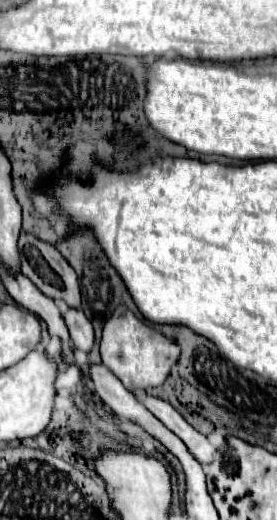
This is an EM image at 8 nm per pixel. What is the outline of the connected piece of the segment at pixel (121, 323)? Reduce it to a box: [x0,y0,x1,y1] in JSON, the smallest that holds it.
[100,305,180,391]

